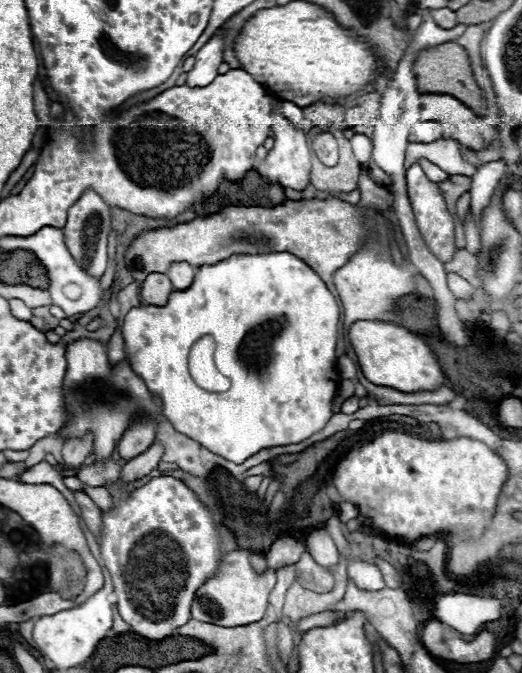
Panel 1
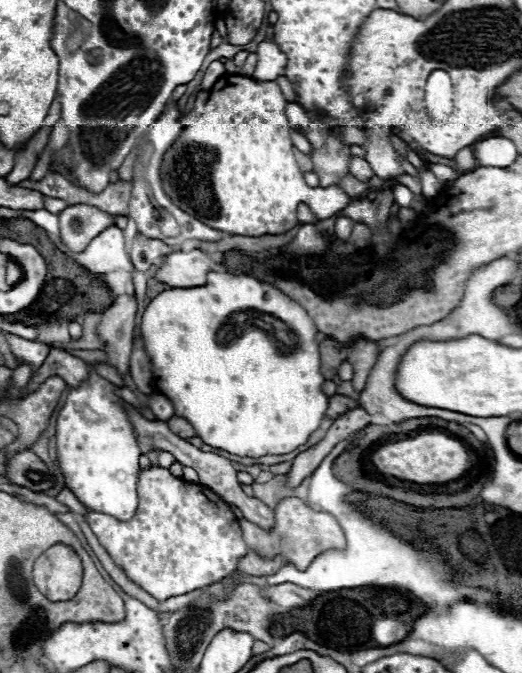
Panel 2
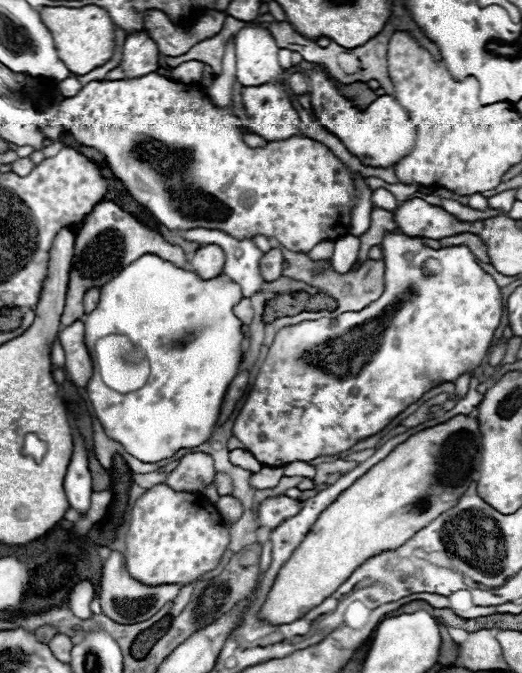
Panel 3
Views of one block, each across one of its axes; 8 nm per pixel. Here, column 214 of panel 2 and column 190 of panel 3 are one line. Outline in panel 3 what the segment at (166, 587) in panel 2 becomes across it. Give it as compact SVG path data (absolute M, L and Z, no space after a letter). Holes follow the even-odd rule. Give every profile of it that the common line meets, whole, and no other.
M158 484L146 490L132 508L124 552L126 568L132 578L146 586L190 584L220 564L228 542L228 528L202 494L176 492L166 484Z

